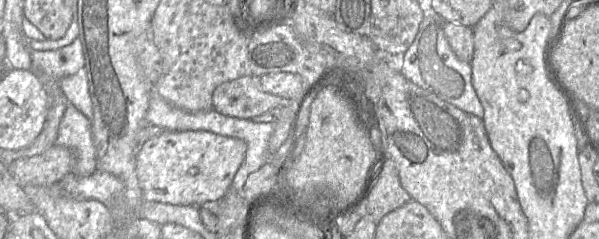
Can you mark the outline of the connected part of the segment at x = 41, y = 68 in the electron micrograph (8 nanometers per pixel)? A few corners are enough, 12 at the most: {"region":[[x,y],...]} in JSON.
{"region":[[81,41],[31,49],[49,96],[45,123],[58,131],[69,103],[59,81],[83,68]]}

